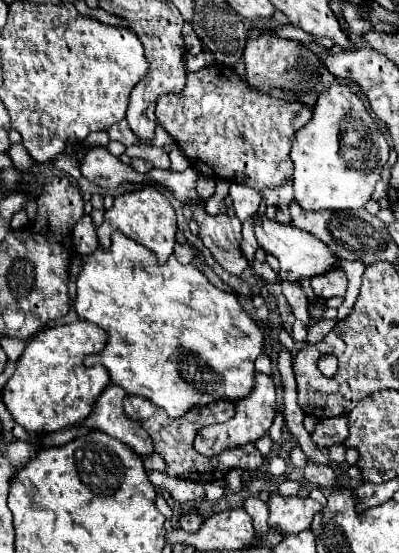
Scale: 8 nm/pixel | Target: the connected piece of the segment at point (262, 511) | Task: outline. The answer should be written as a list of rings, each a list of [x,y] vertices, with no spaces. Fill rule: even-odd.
[[[251,495],[251,497],[247,497],[247,499],[243,501],[243,507],[245,507],[245,511],[251,515],[253,527],[255,527],[255,531],[257,531],[257,535],[265,533],[265,531],[269,529],[269,525],[267,525],[269,507],[267,507],[267,503],[261,501],[261,499],[257,499],[255,495]]]

